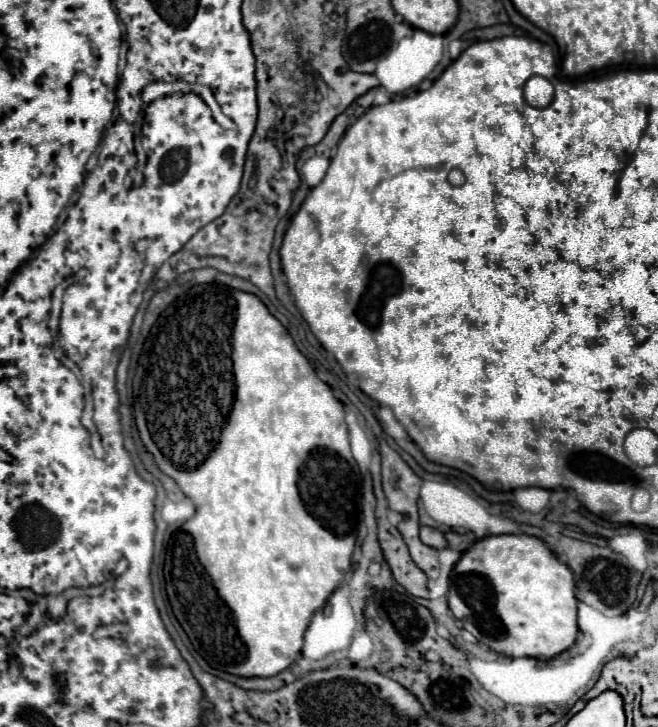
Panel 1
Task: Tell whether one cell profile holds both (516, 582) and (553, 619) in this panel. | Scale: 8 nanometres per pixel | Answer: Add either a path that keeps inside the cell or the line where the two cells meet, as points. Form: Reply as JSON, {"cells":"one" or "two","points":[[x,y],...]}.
{"cells":"one","points":[[527,607]]}

